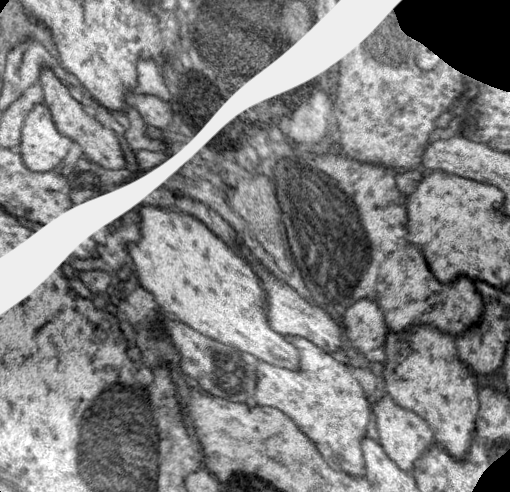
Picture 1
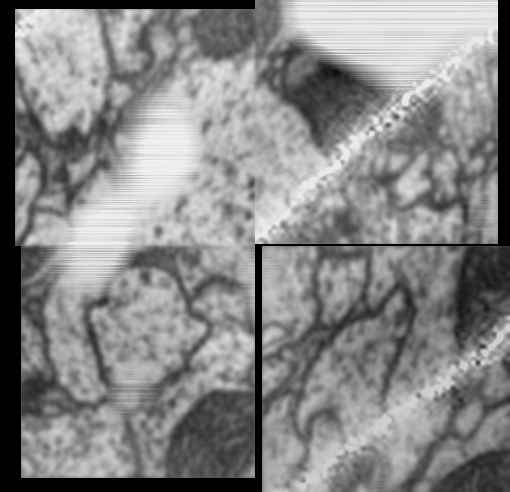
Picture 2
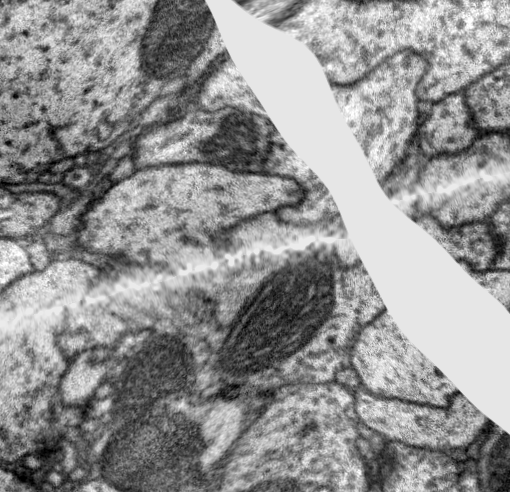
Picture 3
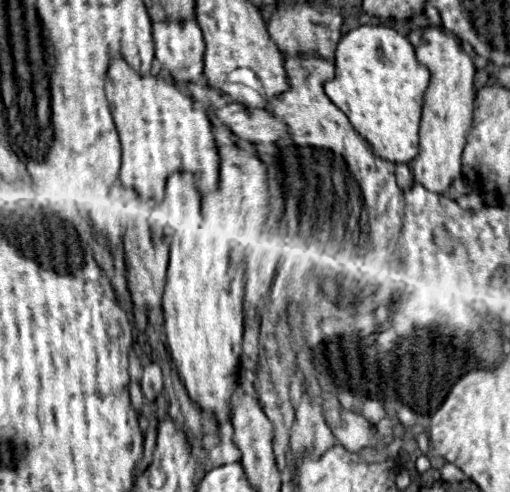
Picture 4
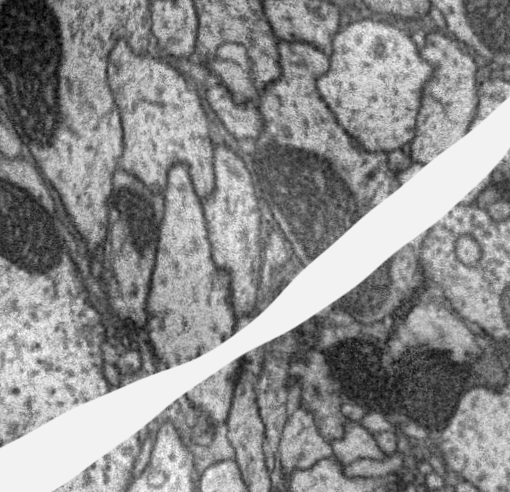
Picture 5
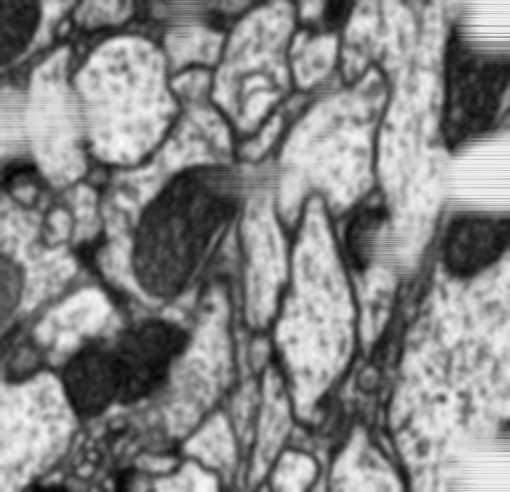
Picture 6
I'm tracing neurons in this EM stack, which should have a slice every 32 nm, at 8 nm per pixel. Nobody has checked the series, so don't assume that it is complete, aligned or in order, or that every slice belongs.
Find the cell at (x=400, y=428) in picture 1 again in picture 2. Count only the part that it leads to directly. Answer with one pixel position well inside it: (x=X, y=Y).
(x=339, y=285)

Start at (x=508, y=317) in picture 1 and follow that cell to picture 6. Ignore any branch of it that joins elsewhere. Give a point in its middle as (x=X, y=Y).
(x=196, y=45)

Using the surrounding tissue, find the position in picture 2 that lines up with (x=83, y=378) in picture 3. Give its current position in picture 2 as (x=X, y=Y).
(x=406, y=187)

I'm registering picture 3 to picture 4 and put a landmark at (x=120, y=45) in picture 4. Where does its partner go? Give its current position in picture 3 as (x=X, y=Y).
(x=433, y=65)

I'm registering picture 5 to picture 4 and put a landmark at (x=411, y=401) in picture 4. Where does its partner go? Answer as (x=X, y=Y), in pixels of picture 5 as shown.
(x=416, y=415)

